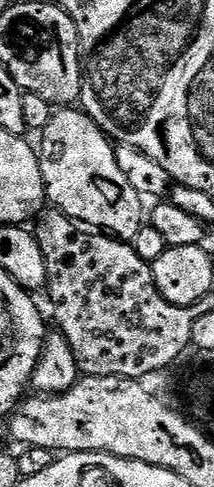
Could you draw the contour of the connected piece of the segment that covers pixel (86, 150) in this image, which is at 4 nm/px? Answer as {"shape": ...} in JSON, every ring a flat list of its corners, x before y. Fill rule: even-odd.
{"shape":[[63,106,52,111,50,122,41,129,41,136,43,141,37,144,37,155,46,199,80,225,130,242,141,227,141,197,129,186,125,174,121,174,115,148,107,135,86,112,75,106]]}

